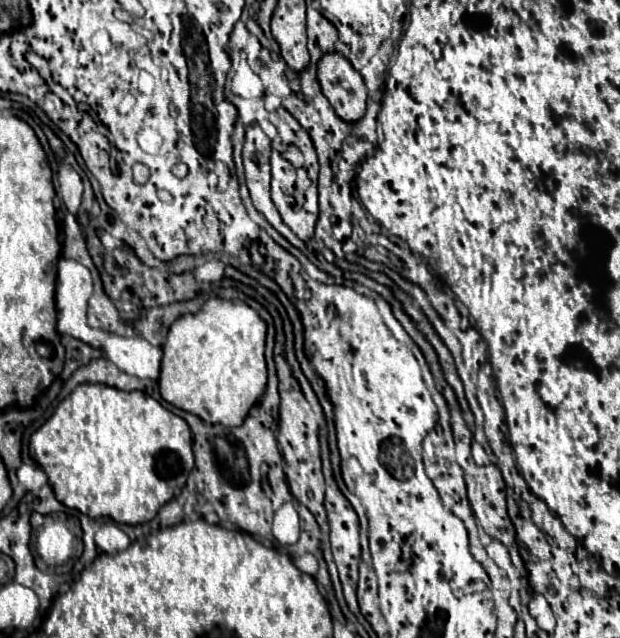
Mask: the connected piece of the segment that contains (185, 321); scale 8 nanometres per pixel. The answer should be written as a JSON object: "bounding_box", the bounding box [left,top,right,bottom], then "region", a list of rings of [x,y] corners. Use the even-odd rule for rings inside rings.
{"bounding_box":[158,298,266,426],"region":[[[210,298],[200,312],[180,316],[168,330],[158,380],[161,397],[204,422],[240,426],[266,390],[266,324],[238,300]]]}

